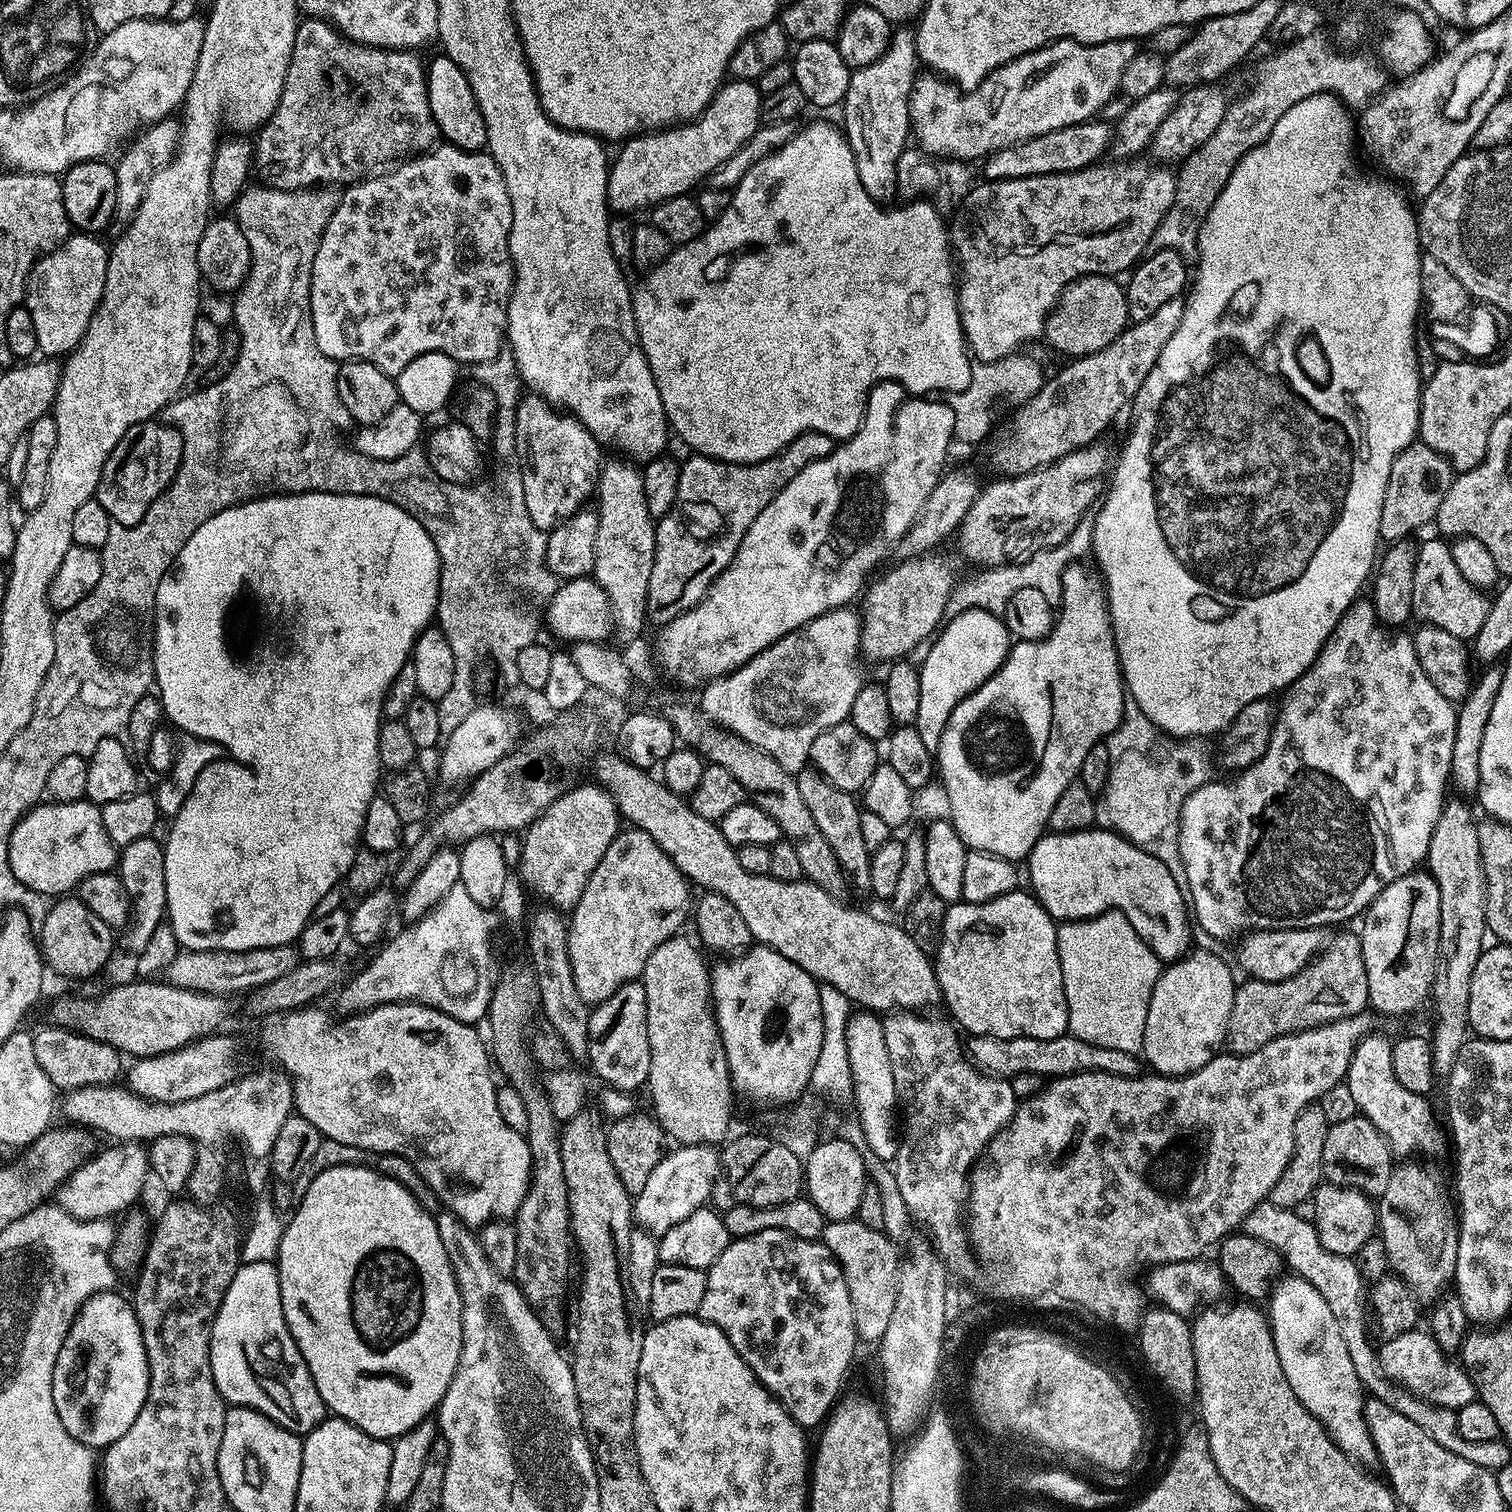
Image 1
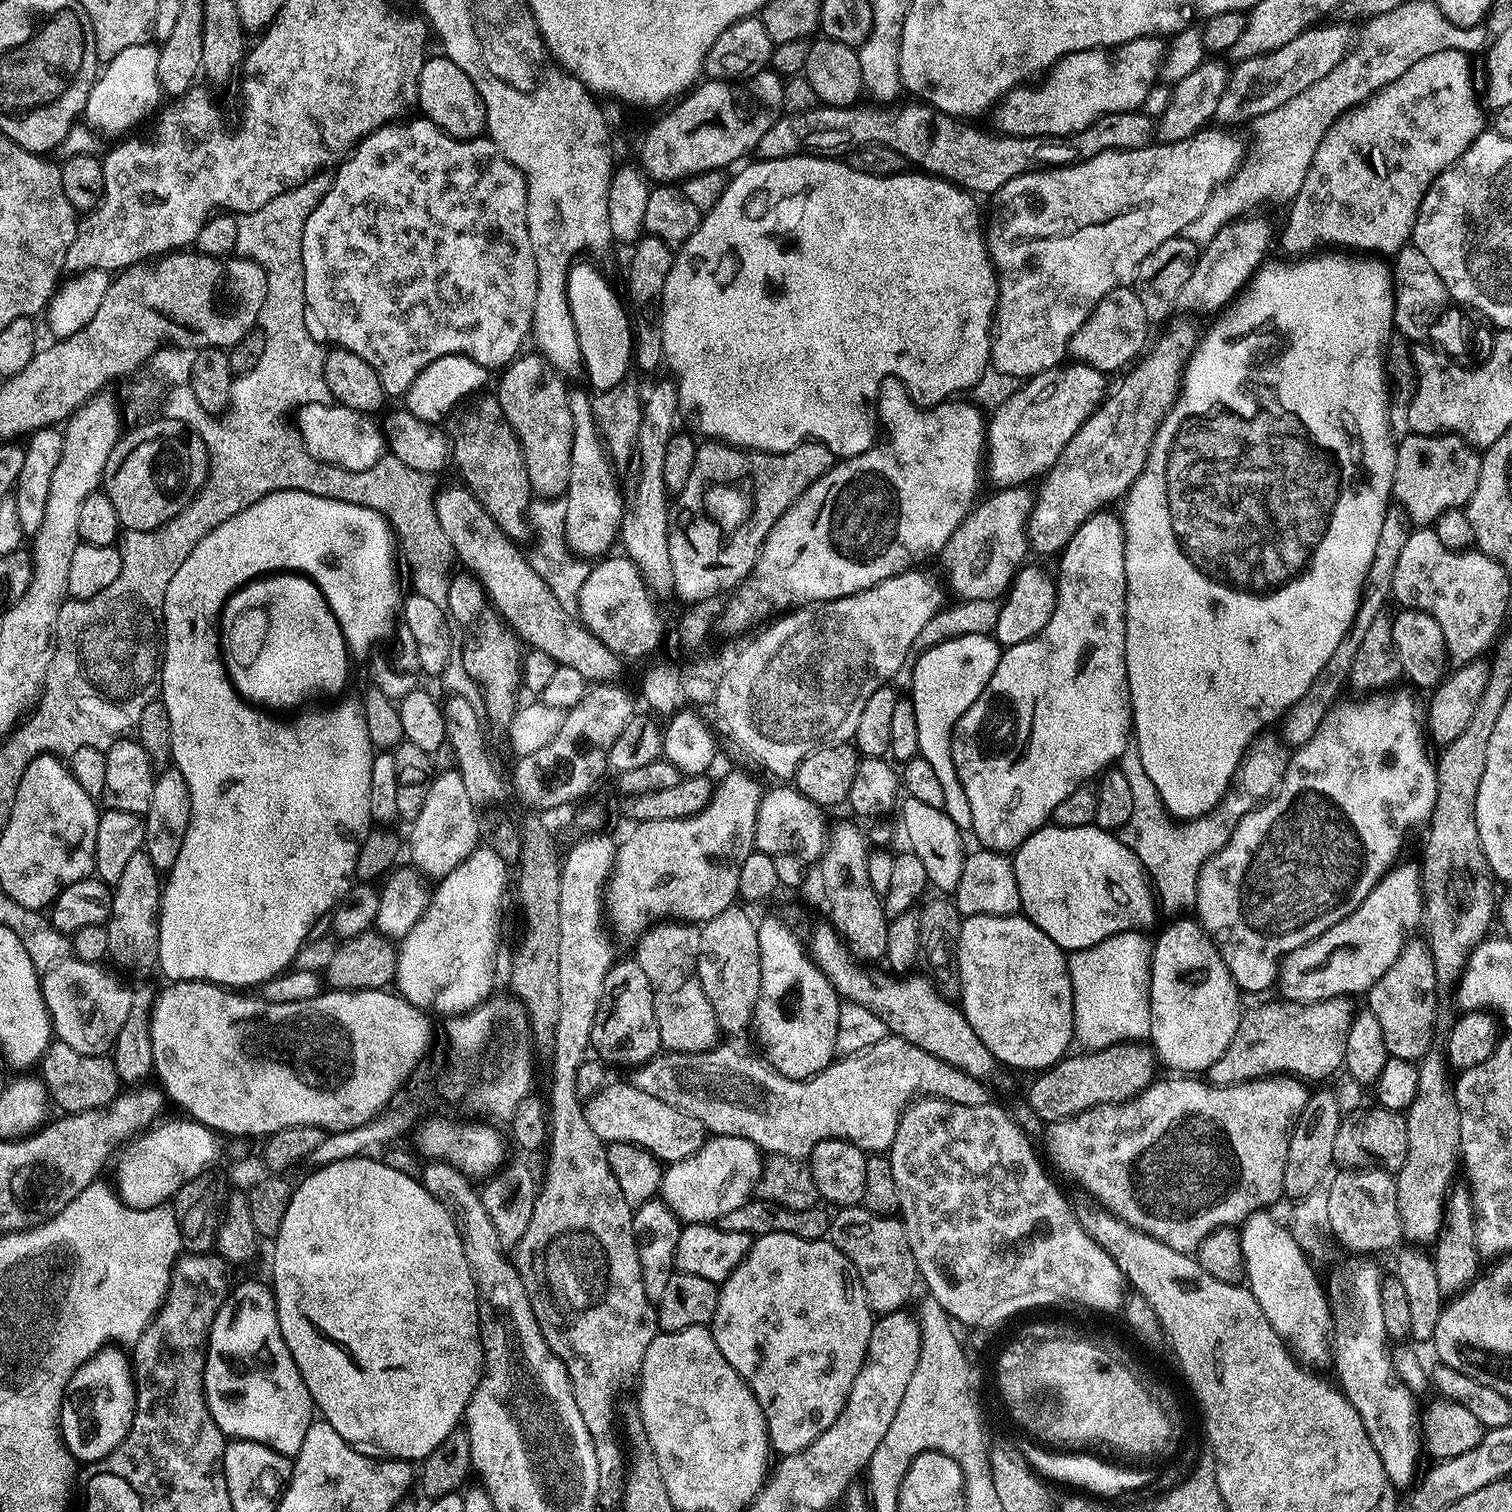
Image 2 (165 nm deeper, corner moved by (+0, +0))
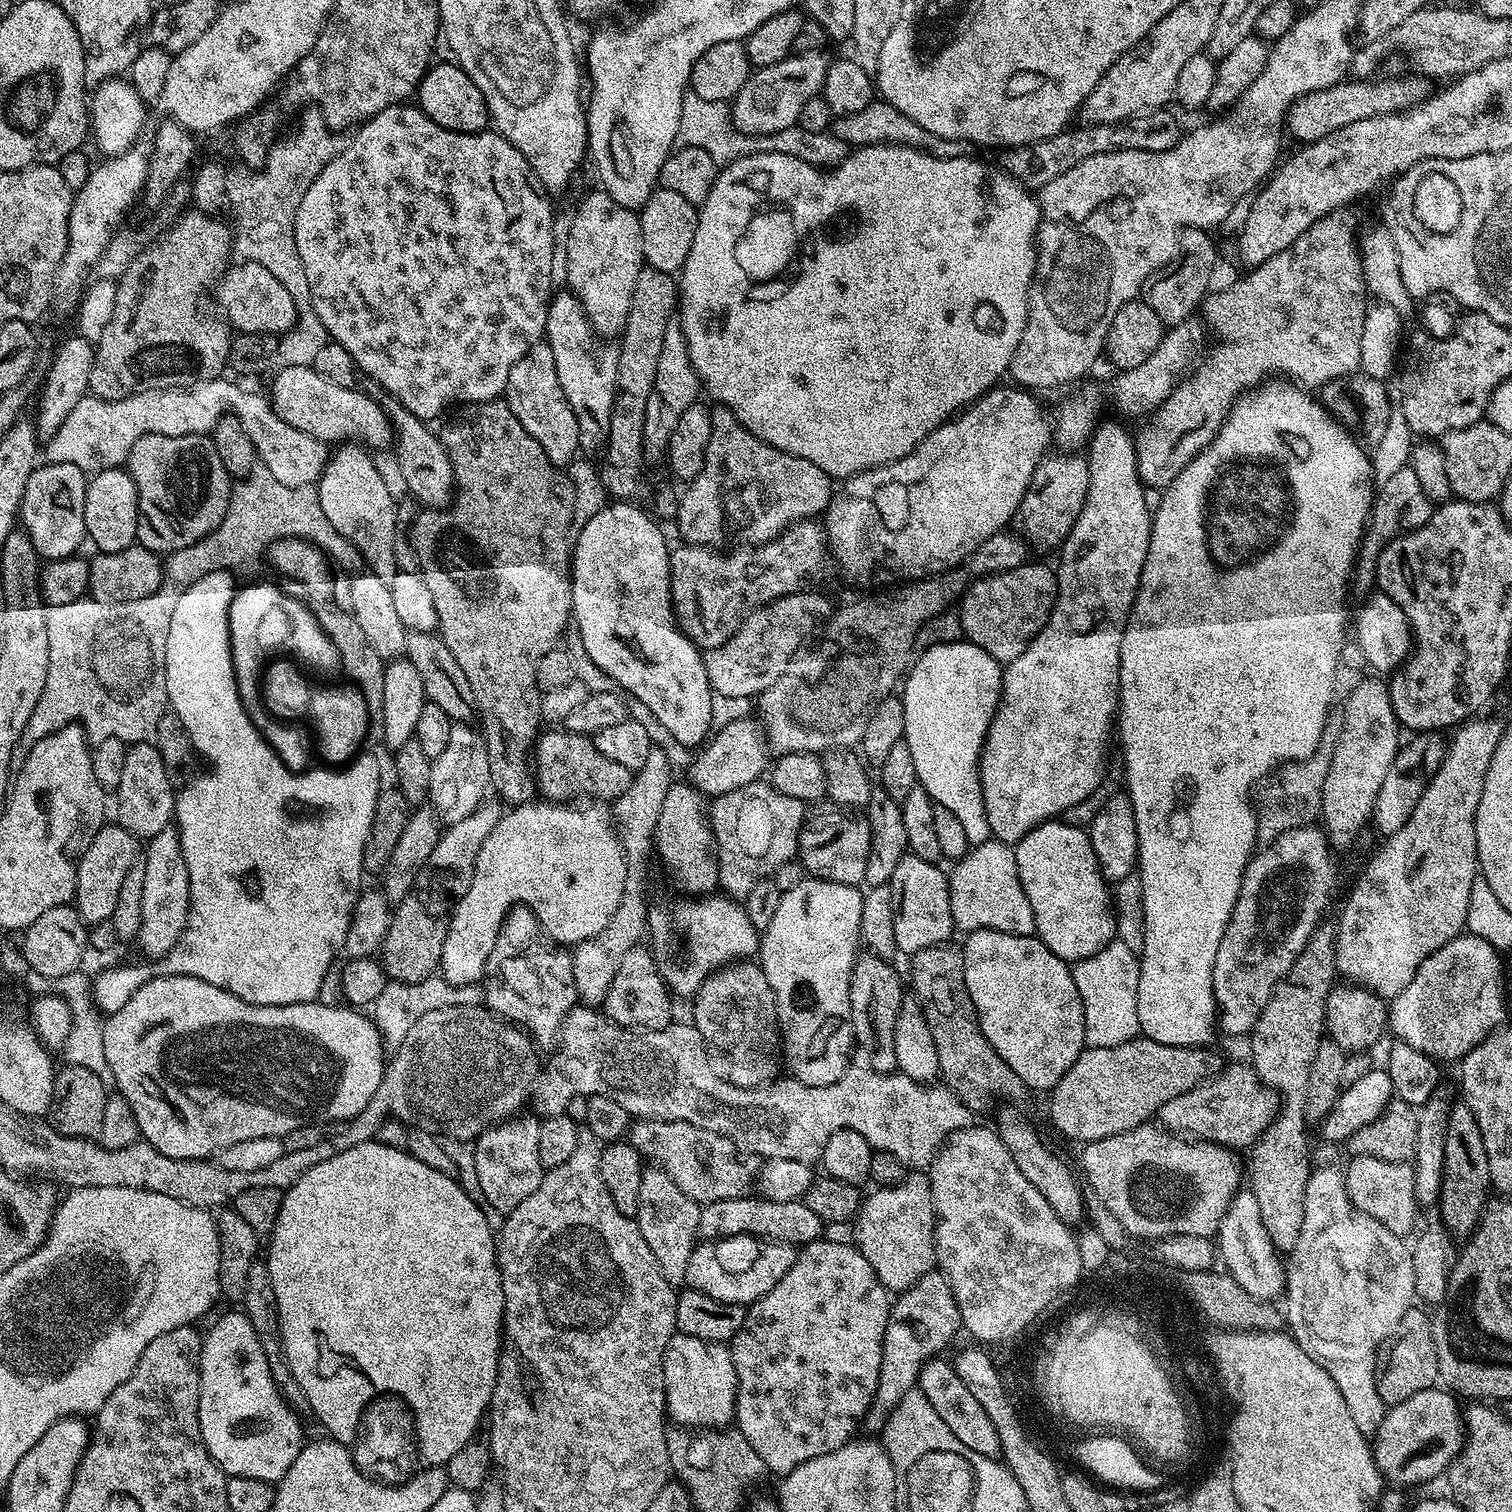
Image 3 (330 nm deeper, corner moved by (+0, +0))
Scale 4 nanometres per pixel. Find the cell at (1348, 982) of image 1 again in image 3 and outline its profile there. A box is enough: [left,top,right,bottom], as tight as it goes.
[1158,1063,1280,1150]

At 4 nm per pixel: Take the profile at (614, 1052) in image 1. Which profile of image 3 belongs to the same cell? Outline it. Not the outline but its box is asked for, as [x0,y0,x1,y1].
[602,943,674,1032]

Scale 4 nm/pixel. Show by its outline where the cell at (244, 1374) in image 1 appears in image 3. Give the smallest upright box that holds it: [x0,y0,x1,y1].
[198,1310,305,1482]

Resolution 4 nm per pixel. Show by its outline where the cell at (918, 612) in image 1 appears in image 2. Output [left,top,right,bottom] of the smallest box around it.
[942,487,1033,601]

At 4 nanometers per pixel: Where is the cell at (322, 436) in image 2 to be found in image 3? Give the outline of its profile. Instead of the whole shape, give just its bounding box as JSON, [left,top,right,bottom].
[47,379,330,488]

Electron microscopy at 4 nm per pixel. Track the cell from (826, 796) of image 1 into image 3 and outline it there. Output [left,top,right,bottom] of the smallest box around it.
[850,954,906,1072]

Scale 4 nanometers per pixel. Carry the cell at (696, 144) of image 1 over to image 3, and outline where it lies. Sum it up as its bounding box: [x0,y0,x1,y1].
[731,52,830,136]

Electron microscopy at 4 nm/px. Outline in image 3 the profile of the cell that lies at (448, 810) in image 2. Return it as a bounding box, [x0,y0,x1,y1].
[428,722,492,825]

